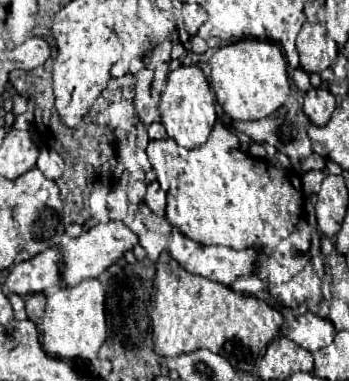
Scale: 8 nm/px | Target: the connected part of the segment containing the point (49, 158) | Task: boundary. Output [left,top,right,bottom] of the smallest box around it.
[37,147,65,181]

